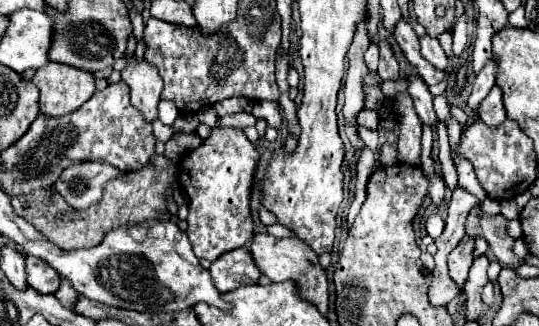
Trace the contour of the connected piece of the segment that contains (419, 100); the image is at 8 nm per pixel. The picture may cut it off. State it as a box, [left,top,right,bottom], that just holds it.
[408,77,440,129]

